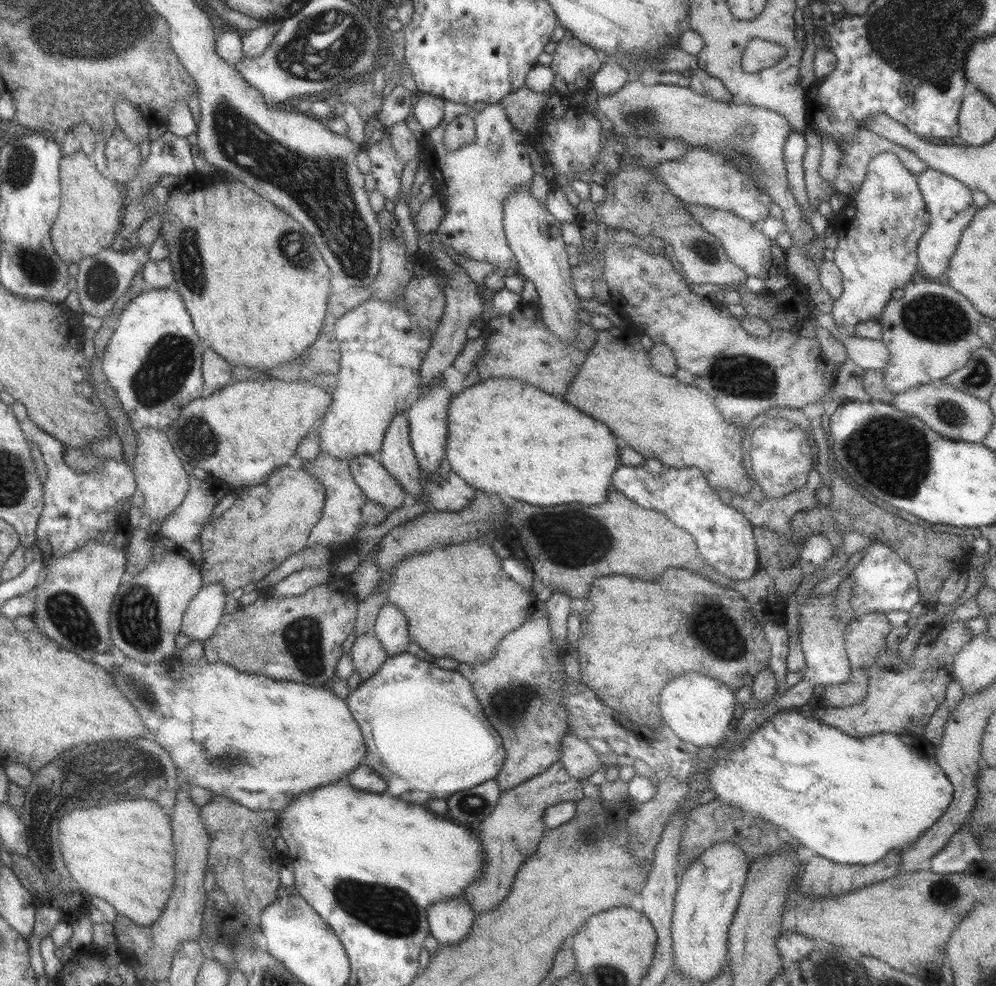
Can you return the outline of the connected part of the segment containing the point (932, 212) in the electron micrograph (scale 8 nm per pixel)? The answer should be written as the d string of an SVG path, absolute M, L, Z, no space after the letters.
M926 168L921 174L916 175L916 181L928 212L927 230L919 237L916 246L920 274L929 280L942 281L961 233L971 222L977 208L973 204L970 190L952 176Z

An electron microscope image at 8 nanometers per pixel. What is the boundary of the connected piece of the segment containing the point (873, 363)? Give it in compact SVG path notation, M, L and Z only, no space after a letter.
M845 336L842 346L849 360L861 368L881 371L887 365L889 352L881 340Z

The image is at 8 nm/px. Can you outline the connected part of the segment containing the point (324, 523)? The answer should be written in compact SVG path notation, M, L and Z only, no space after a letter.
M321 450L317 453L313 462L300 462L293 460L293 463L300 470L303 470L312 478L316 478L325 489L325 500L319 520L311 527L307 546L314 544L353 544L356 540L356 532L363 524L360 515L360 508L366 501L363 491L355 484L348 466L348 460L339 460L329 456Z

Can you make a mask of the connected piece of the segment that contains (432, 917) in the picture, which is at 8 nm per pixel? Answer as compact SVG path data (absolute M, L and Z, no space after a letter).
M463 894L432 904L427 910L429 935L436 942L459 944L471 929L476 915L467 904Z

